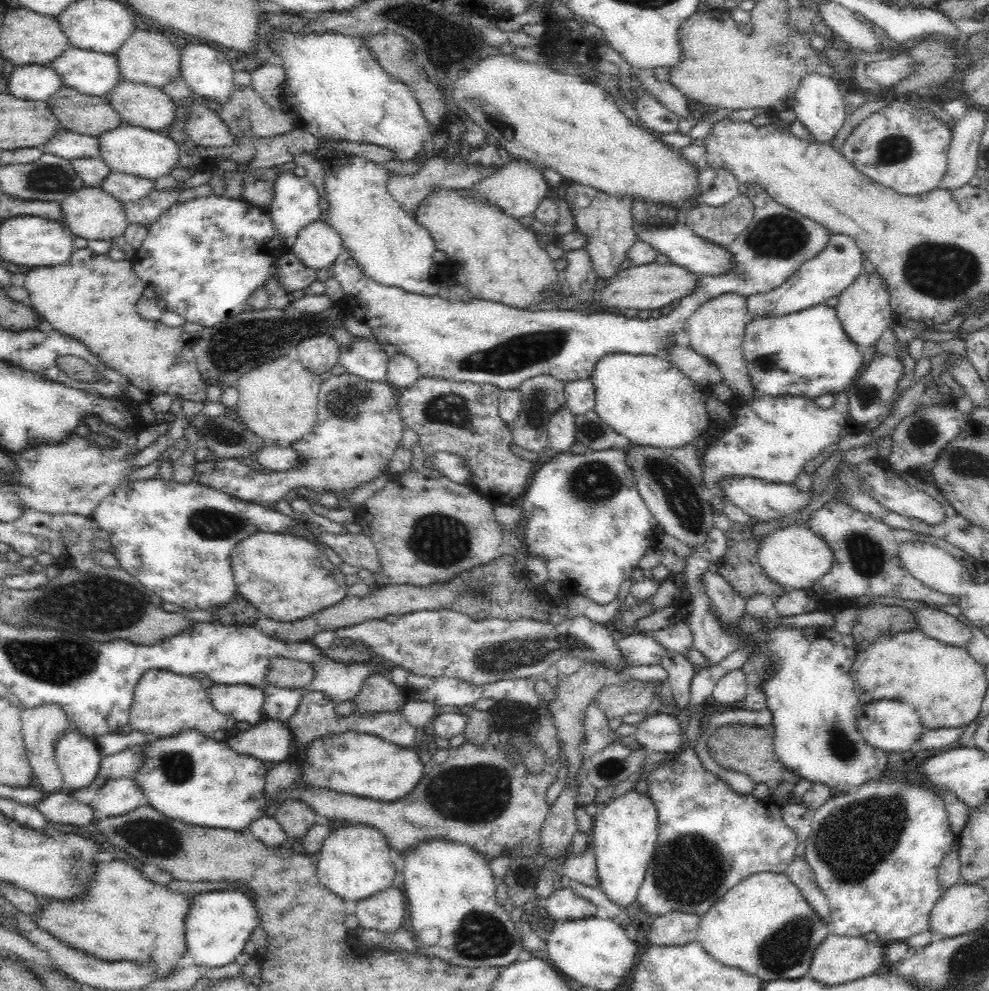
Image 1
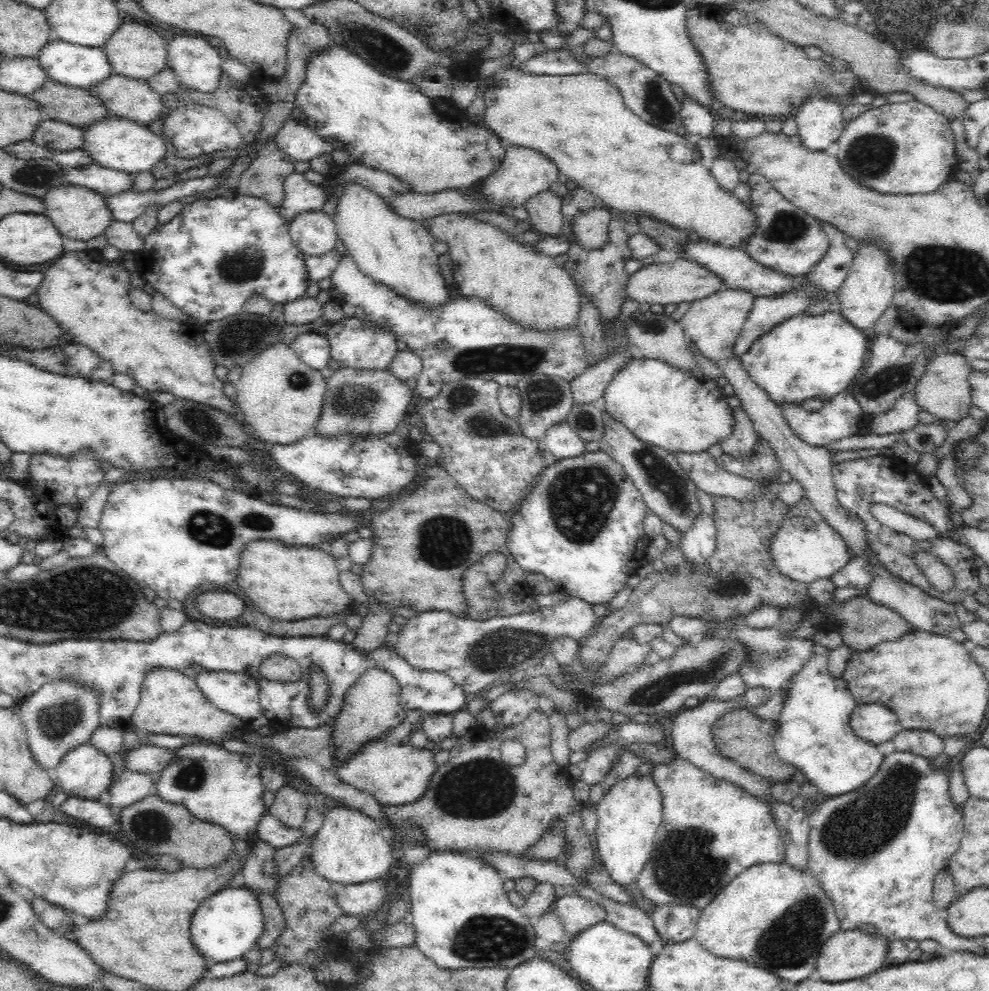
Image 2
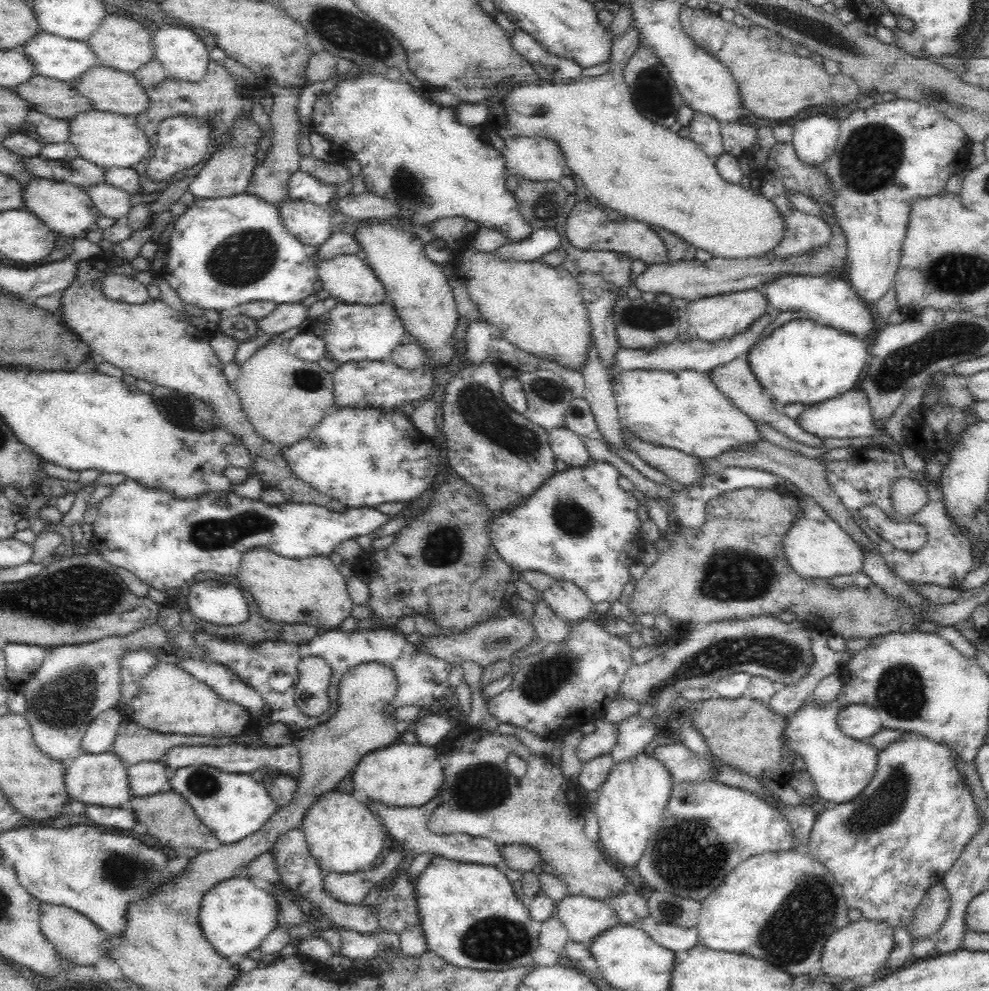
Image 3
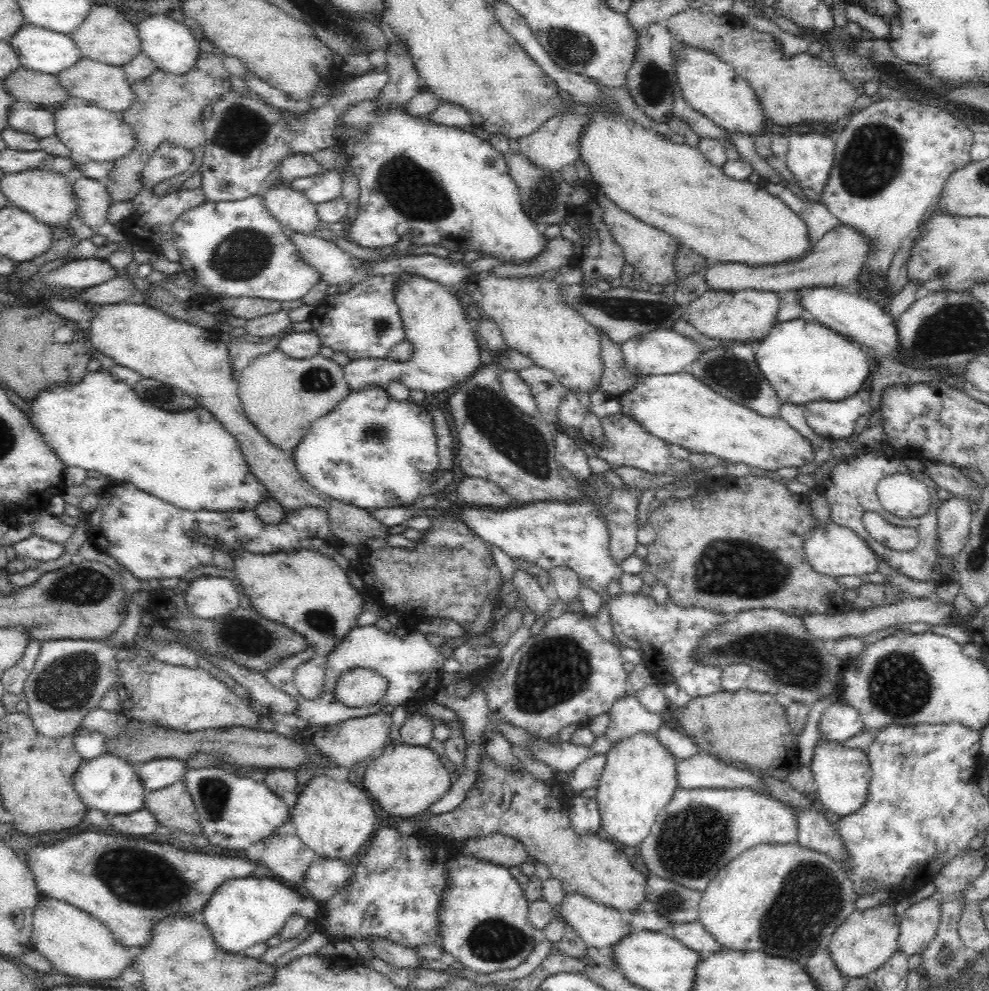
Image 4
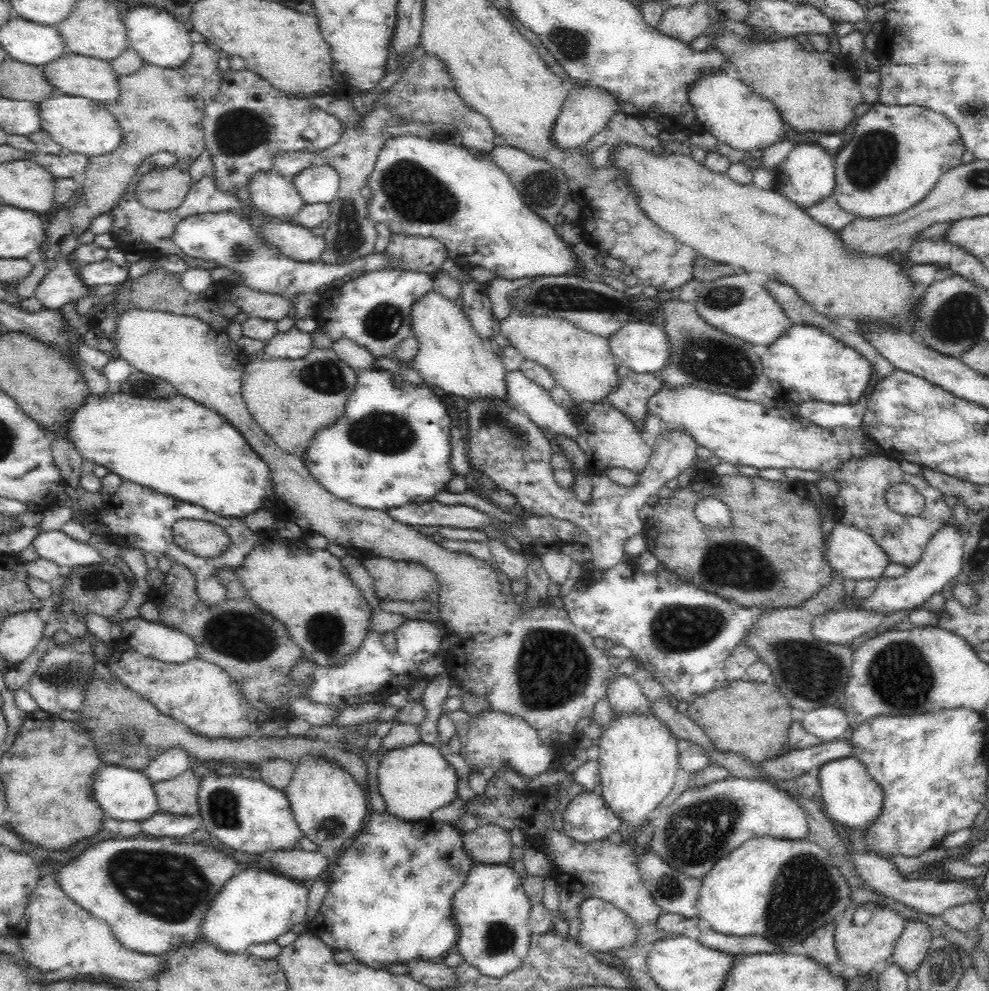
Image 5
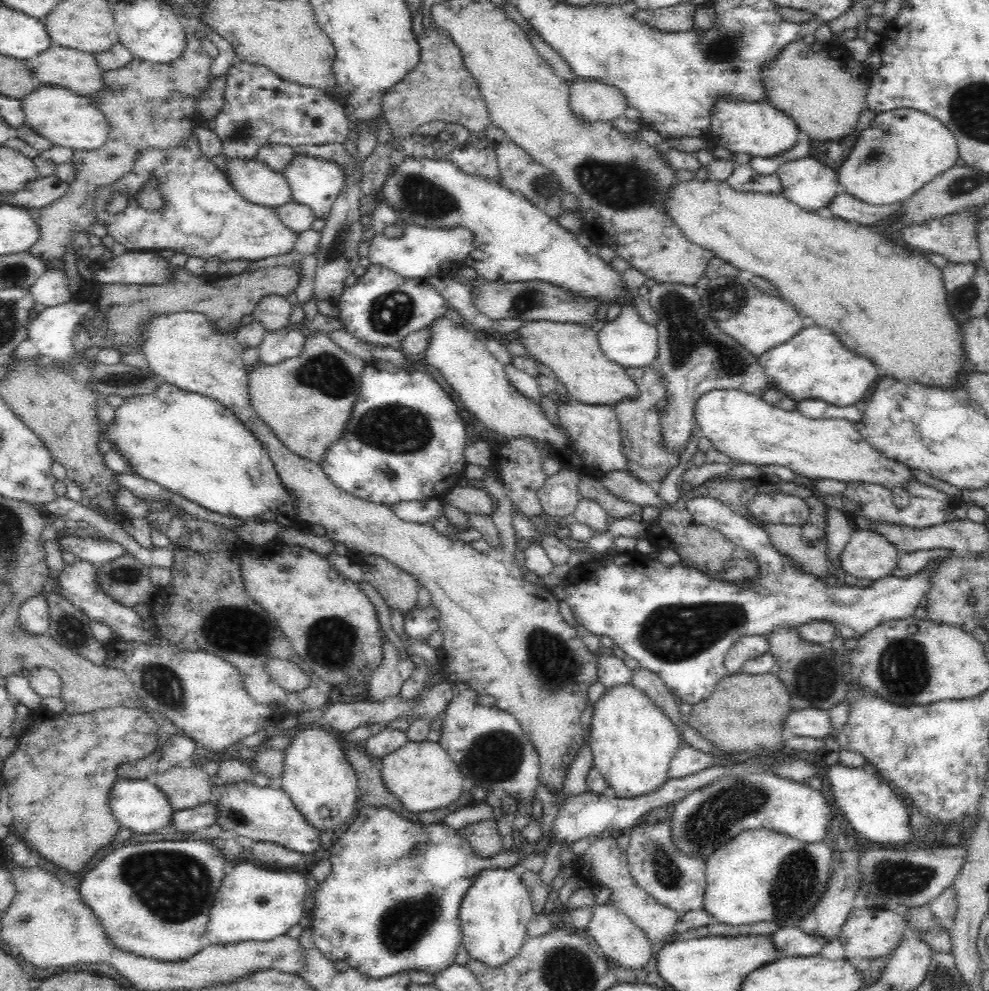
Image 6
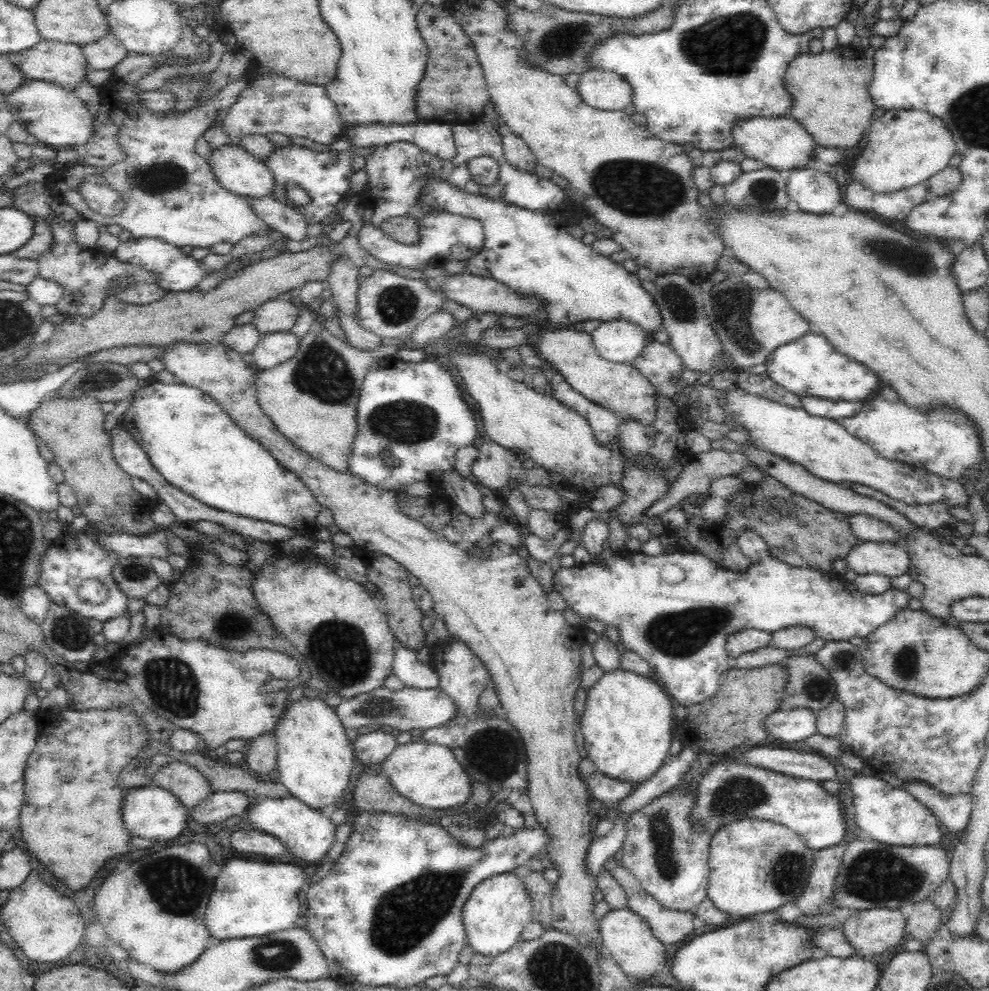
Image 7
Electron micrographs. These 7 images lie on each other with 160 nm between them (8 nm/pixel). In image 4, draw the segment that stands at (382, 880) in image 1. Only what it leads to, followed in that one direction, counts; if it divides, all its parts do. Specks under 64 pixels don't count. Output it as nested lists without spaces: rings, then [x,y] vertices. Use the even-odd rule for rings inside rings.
[[[320,773],[303,788],[290,813],[296,825],[296,834],[302,839],[304,847],[312,849],[317,858],[343,860],[351,864],[374,838],[377,816],[372,808],[370,796],[354,784],[336,782]]]

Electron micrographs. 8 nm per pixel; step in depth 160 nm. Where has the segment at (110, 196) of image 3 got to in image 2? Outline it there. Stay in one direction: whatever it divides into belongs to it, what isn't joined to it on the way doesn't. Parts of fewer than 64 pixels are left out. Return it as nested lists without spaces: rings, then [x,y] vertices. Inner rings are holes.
[[[204,174],[201,177],[179,180],[164,189],[152,189],[142,192],[130,189],[129,191],[106,197],[106,199],[114,221],[131,223],[147,210],[153,208],[160,210],[165,204],[184,198],[184,196],[192,196],[197,192],[206,193],[219,186],[229,186],[228,182],[230,182],[230,178],[226,180],[224,177],[218,177],[218,175],[205,176]]]

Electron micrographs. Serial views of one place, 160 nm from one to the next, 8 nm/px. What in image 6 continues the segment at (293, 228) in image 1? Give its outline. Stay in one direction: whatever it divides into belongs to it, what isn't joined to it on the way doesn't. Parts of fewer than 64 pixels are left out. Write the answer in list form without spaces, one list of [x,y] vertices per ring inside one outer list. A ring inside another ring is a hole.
[[[299,154],[282,173],[289,182],[293,201],[309,206],[317,218],[328,216],[344,186],[344,169],[326,159]]]

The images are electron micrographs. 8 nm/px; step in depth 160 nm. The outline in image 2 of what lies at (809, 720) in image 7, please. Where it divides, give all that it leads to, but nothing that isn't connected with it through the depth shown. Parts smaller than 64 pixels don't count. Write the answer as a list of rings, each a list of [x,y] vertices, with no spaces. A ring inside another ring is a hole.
[[[861,704],[852,711],[851,727],[858,738],[887,749],[892,737],[904,729],[896,714],[884,704]]]

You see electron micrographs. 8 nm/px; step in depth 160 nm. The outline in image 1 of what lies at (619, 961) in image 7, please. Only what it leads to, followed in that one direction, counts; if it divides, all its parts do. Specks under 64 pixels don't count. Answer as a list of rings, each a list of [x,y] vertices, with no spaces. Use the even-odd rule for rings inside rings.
[[[560,887],[548,898],[539,898],[535,902],[544,907],[555,920],[576,920],[596,916],[598,908],[587,898],[580,897],[574,890]]]

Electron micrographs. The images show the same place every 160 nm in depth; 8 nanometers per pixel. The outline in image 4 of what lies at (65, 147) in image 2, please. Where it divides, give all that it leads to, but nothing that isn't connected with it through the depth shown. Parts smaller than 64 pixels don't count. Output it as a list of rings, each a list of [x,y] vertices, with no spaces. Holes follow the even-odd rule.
[[[14,100],[7,118],[7,126],[31,134],[40,140],[56,136],[55,120],[52,109]]]

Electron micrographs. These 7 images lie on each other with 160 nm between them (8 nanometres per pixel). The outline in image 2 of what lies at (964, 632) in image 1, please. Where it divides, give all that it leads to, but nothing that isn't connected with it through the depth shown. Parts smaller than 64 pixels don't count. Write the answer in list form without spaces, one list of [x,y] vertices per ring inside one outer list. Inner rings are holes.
[[[882,565],[875,566],[875,577],[869,584],[867,592],[862,596],[872,600],[872,602],[894,609],[916,630],[946,636],[953,630],[962,628],[954,604],[944,602],[939,598],[926,594],[922,589],[910,583],[905,583],[902,579],[892,575],[892,573],[884,571]]]

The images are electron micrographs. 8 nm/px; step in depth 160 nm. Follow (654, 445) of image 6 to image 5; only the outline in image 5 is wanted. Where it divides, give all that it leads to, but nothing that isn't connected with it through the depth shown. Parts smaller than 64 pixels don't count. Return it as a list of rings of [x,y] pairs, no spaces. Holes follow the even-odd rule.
[[[618,361],[617,376],[619,384],[607,394],[606,399],[643,432],[643,420],[647,417],[647,401],[649,396],[663,386],[662,373],[654,372],[639,376]]]

